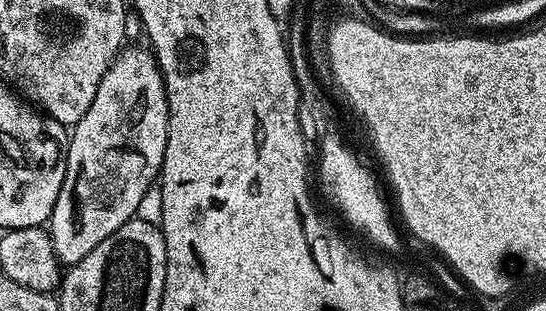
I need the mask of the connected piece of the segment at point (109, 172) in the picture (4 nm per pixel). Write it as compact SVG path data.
M126 47L119 52L113 63L108 67L104 79L100 79L100 87L96 87L96 99L92 99L92 107L88 107L88 111L84 111L84 119L80 119L72 127L69 139L70 146L66 156L64 183L60 187L60 195L56 195L54 210L48 222L48 232L52 239L52 247L56 251L59 262L66 267L78 265L80 259L84 259L84 255L88 255L88 251L92 251L92 247L100 247L100 243L104 243L104 239L108 239L108 235L112 235L112 231L120 231L120 227L124 227L124 223L135 220L140 201L145 192L159 180L162 164L164 163L164 147L168 139L168 99L166 98L166 88L164 87L162 73L158 69L158 61L149 48L129 49L129 47Z

